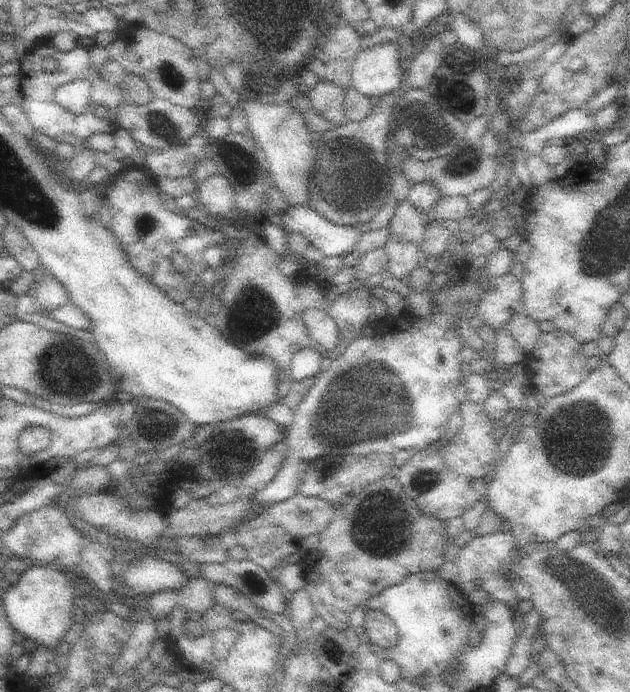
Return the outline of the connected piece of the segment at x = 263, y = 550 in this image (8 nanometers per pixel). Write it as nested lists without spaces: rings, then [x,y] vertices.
[[[297,492],[289,500],[271,506],[265,514],[241,524],[231,540],[235,540],[237,544],[243,546],[243,550],[249,554],[251,562],[259,564],[265,572],[269,572],[271,568],[283,566],[283,562],[291,554],[303,550],[299,544],[307,536],[323,534],[323,530],[327,530],[327,526],[331,524],[333,516],[335,516],[335,508],[327,500],[323,500],[319,496],[305,496],[305,494]]]

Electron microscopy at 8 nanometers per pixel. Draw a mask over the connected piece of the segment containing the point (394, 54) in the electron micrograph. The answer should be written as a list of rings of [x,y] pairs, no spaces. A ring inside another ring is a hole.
[[[397,42],[361,48],[351,68],[351,88],[369,96],[373,102],[381,96],[395,94],[405,86],[405,74],[399,66],[399,56],[405,50]]]

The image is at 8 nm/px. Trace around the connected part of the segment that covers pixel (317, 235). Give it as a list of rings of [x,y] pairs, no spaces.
[[[289,206],[277,222],[289,234],[303,234],[305,240],[323,254],[323,258],[343,256],[355,250],[361,232],[353,226],[339,226],[317,214],[313,208]]]

